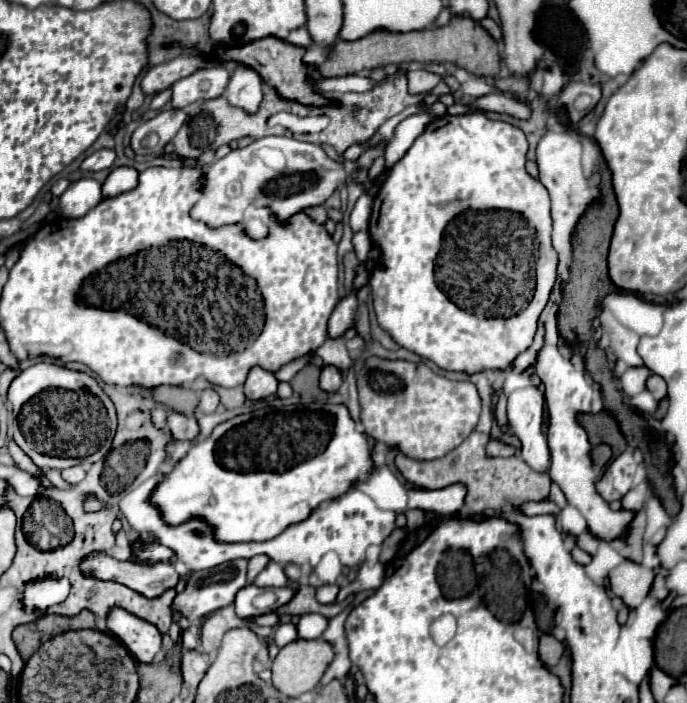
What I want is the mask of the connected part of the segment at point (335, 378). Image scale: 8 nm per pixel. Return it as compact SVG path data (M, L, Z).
M325 365L325 367L321 369L319 387L321 387L323 391L327 391L327 393L337 391L337 389L341 387L341 381L343 381L343 377L341 377L341 373L339 373L337 367L333 367L333 365Z

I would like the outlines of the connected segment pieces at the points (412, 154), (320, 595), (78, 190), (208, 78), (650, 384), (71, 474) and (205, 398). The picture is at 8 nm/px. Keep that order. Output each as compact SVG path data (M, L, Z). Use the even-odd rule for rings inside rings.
M465 113L465 115L443 115L437 117L427 125L427 129L417 137L411 149L391 167L387 179L379 187L373 203L373 213L369 221L369 235L373 245L379 249L379 265L371 271L369 287L373 295L373 307L377 313L379 325L389 331L389 335L397 341L397 345L431 359L441 369L447 371L465 371L477 373L483 369L503 369L507 367L519 353L529 349L533 343L533 335L537 331L537 319L547 305L549 293L555 285L555 267L557 267L557 253L551 247L551 215L549 215L549 193L541 185L539 179L533 179L525 171L525 153L527 153L527 139L519 127L513 127L505 121L487 119L485 113ZM465 213L463 221L457 217Z
M323 585L317 589L317 599L319 599L319 603L329 605L335 601L337 593L339 593L339 585Z
M79 179L79 181L71 183L69 189L61 195L59 211L67 219L79 219L89 209L93 209L101 199L103 199L103 195L101 195L101 183L99 181Z
M211 65L197 69L189 77L179 79L171 91L171 103L175 109L185 109L199 99L213 99L223 93L223 89L229 83L229 71L225 65Z
M649 375L647 379L647 389L653 393L657 401L661 401L667 395L667 383L659 375Z
M77 465L77 467L69 467L69 469L61 471L61 477L63 477L67 483L75 485L75 483L79 483L79 481L85 477L85 469L83 469L81 465Z
M205 389L201 391L201 401L199 401L199 409L203 413L213 413L219 405L219 395L215 389Z

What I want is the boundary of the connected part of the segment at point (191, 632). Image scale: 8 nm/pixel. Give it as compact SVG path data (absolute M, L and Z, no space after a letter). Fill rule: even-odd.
M193 627L183 629L183 633L181 633L181 647L185 647L185 649L197 649L197 645L199 645L197 631Z

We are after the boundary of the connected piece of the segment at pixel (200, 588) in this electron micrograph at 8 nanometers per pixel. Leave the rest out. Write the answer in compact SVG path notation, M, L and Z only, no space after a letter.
M247 559L227 561L225 565L217 565L217 569L203 569L193 571L185 579L185 589L179 591L171 603L171 609L181 613L187 619L205 619L207 613L213 613L217 609L229 607L235 601L237 591L247 587Z

